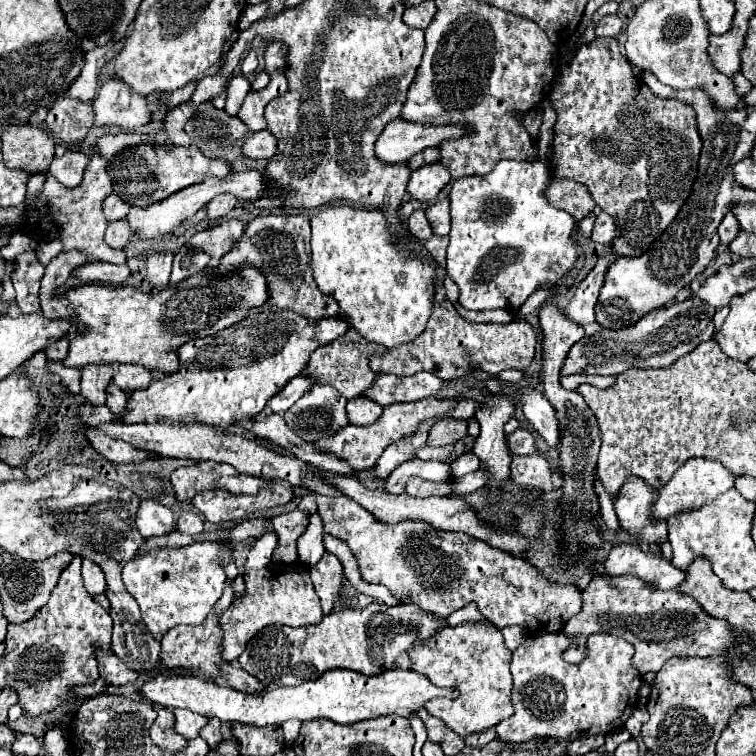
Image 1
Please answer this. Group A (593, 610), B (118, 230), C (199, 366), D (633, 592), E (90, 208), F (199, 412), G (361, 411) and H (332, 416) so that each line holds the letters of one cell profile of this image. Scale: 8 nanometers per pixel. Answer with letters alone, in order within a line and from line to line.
A D
B
C F
E
G
H

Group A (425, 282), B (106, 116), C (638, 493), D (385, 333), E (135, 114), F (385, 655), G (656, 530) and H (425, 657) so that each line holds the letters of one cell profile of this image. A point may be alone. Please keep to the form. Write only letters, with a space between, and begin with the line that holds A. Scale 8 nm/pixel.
A D
B E
C G
F
H

